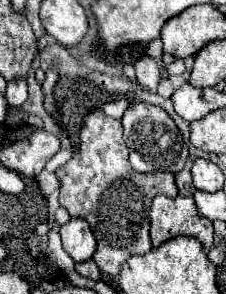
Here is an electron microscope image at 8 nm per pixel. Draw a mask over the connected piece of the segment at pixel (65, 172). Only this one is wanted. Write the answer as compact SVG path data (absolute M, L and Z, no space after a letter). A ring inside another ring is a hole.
M95 110L91 112L81 128L79 134L79 150L71 156L71 160L63 166L57 168L57 178L61 182L61 192L59 192L59 202L61 206L71 214L71 216L81 216L91 224L91 230L97 240L97 250L93 254L95 264L99 266L101 272L109 274L111 278L119 278L119 270L125 262L125 258L133 254L147 254L151 250L151 238L149 238L149 208L151 200L157 194L169 192L169 198L177 196L177 186L175 186L175 176L171 172L153 172L153 174L139 174L129 166L127 160L127 146L123 142L123 128L121 120L109 118L105 112Z

